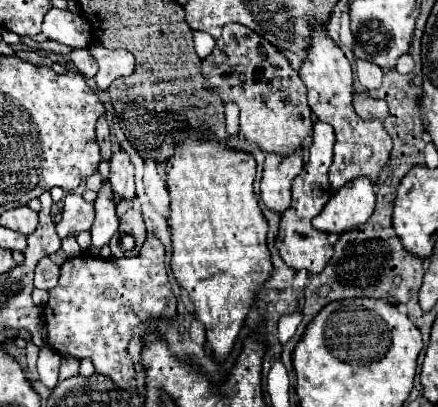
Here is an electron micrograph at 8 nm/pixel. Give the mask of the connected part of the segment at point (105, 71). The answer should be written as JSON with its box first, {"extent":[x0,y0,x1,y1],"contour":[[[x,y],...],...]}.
{"extent":[90,44,134,90],"contour":[[[92,44],[90,52],[100,64],[94,80],[102,90],[106,90],[116,78],[130,76],[134,72],[134,56],[128,50],[108,50],[102,44]]]}

